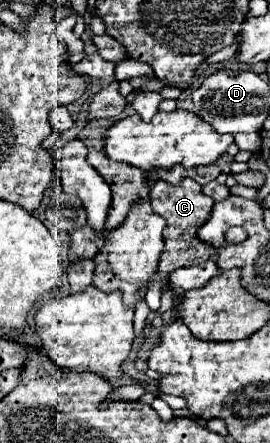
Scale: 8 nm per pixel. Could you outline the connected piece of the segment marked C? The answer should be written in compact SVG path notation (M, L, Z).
M184 179L178 187L172 187L166 181L156 181L154 187L150 189L150 201L156 213L160 213L166 219L166 227L164 227L164 251L160 255L158 261L158 271L168 275L174 269L180 267L190 267L190 265L202 265L204 261L208 261L214 255L214 247L210 247L208 243L202 243L196 237L198 227L204 223L204 219L208 219L210 207L214 203L212 197L206 197L202 193L202 187L194 181L194 179Z

